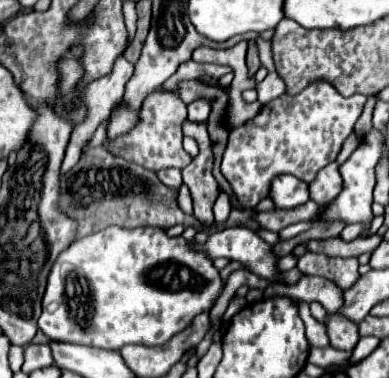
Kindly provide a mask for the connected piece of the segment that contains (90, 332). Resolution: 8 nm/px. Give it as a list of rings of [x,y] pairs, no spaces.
[[[109,226],[89,234],[63,250],[49,274],[43,296],[39,328],[53,342],[81,344],[103,350],[121,350],[127,344],[161,346],[191,326],[193,318],[209,312],[223,292],[221,272],[205,252],[197,252],[183,236],[167,236],[159,226],[121,228]]]

